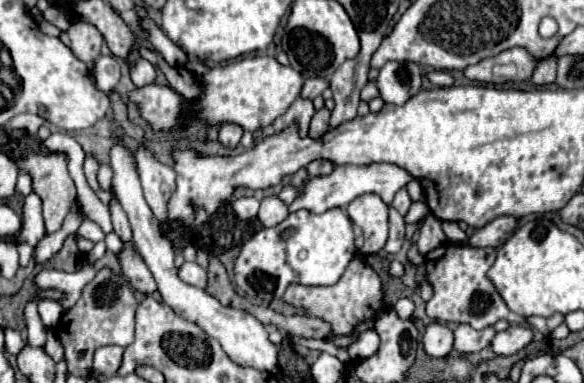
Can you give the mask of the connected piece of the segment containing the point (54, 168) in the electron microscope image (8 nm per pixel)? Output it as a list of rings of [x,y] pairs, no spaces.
[[[50,152],[50,154],[30,154],[28,158],[18,162],[18,168],[24,168],[32,176],[32,190],[42,198],[44,210],[44,226],[46,232],[60,230],[66,214],[76,202],[76,188],[68,174],[68,156],[64,152]]]

